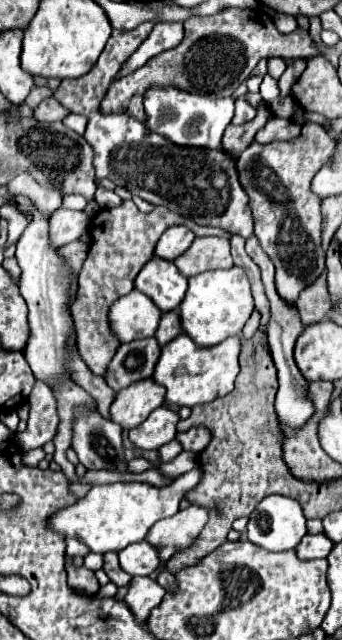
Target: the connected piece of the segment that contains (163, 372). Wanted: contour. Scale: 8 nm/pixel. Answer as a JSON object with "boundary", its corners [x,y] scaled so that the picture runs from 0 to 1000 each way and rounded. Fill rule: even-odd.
{"boundary":[[[520,523],[497,536],[474,542],[468,561],[456,567],[444,592],[485,605],[485,633],[497,636],[573,636],[614,630],[637,620],[655,620],[678,611],[684,592],[702,580],[696,573],[696,552],[702,552],[702,527],[667,527],[643,539],[585,545],[550,530],[544,523]]]}

